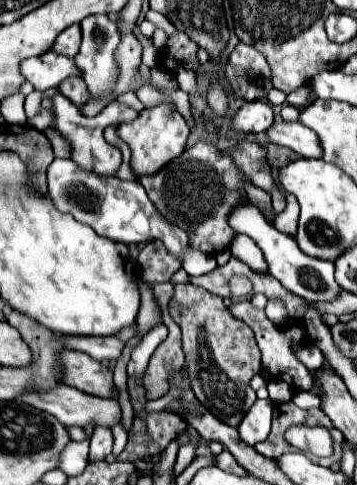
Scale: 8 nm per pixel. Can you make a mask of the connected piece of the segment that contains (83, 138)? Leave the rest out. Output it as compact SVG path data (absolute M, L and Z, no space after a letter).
M60 92L52 96L52 112L54 112L54 124L52 128L58 130L66 142L70 144L70 160L74 164L78 164L78 168L94 172L94 174L102 174L102 176L116 176L120 164L122 164L122 154L118 148L110 146L104 138L104 128L110 124L122 124L128 120L134 120L138 116L136 110L128 108L126 104L120 102L112 102L108 104L98 116L88 118L82 114L82 108L76 106L74 102L70 102L68 98L64 98Z

